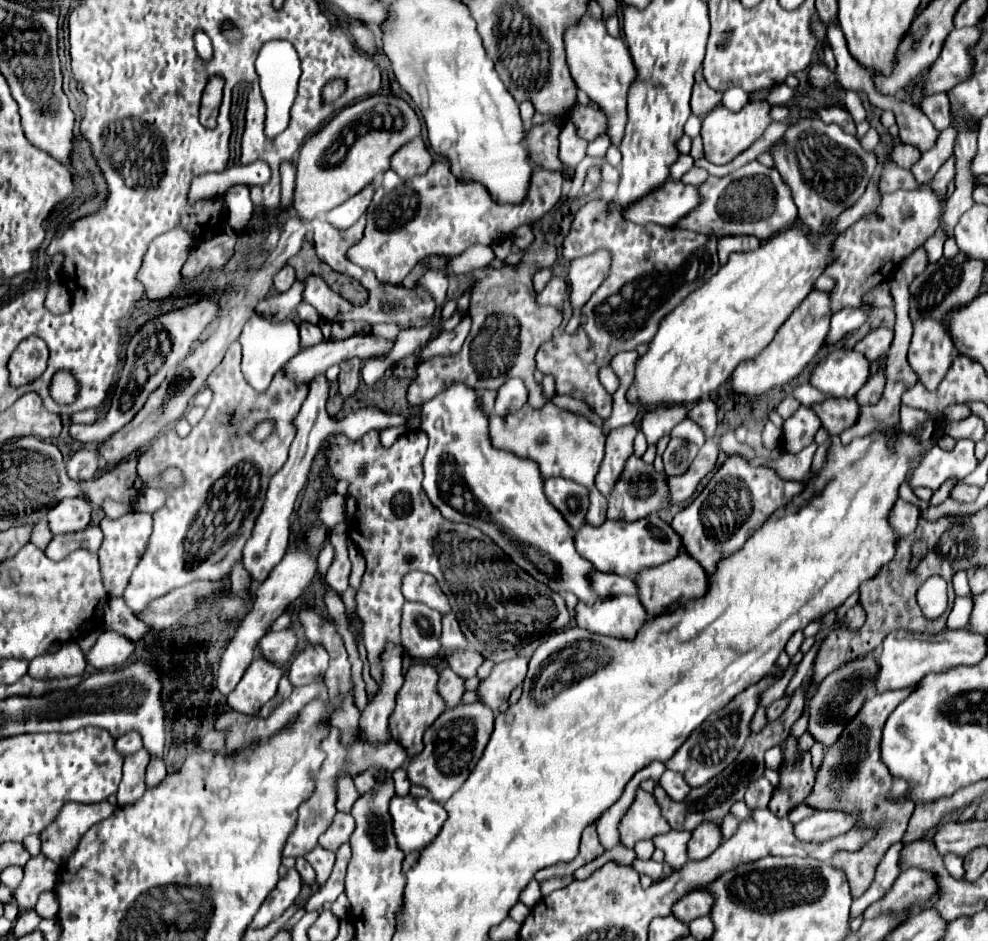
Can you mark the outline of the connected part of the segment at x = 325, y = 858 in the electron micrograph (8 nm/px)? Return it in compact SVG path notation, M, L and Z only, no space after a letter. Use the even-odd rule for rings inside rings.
M316 846L312 852L306 854L308 862L312 864L312 868L316 870L316 884L324 886L324 882L328 880L332 866L334 866L334 852L324 850L322 846Z

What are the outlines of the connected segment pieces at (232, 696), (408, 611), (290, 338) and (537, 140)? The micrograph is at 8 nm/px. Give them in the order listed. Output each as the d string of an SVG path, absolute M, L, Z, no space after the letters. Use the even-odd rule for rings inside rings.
M258 656L244 672L240 684L228 694L228 706L242 714L256 714L276 694L282 670L274 662Z
M406 602L402 610L402 642L410 656L434 660L440 656L442 614L418 604Z
M252 314L248 318L238 342L242 344L242 372L244 372L246 380L250 382L250 386L258 394L270 386L274 374L284 368L284 362L288 362L288 358L292 358L292 354L300 352L300 344L298 344L300 338L298 338L296 324L292 324L292 322L290 324L276 324L276 322L264 320L258 314Z
M548 120L540 126L532 126L528 130L526 146L530 150L530 158L534 166L542 166L546 170L564 172L564 164L558 160L558 134L560 128Z

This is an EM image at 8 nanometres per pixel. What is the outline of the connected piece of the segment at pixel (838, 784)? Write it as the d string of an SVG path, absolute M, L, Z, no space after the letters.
M890 690L888 694L876 694L862 704L860 712L846 722L842 736L828 748L820 768L816 770L814 788L810 796L804 800L804 804L808 804L812 810L844 810L846 814L856 812L858 818L854 828L876 828L876 836L870 842L866 842L860 850L838 850L830 860L834 868L846 874L852 898L860 898L870 888L878 862L882 860L890 844L902 838L908 820L914 812L912 800L892 800L888 796L892 788L892 776L888 774L884 762L880 762L880 730L884 728L884 718L888 718L888 710L892 710L892 706L900 702L900 698L904 698L904 690Z

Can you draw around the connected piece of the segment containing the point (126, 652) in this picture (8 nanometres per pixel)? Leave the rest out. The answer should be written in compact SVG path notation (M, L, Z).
M106 630L90 650L88 664L94 666L96 670L124 666L138 646L140 642L132 642L130 638L124 638L120 632Z

